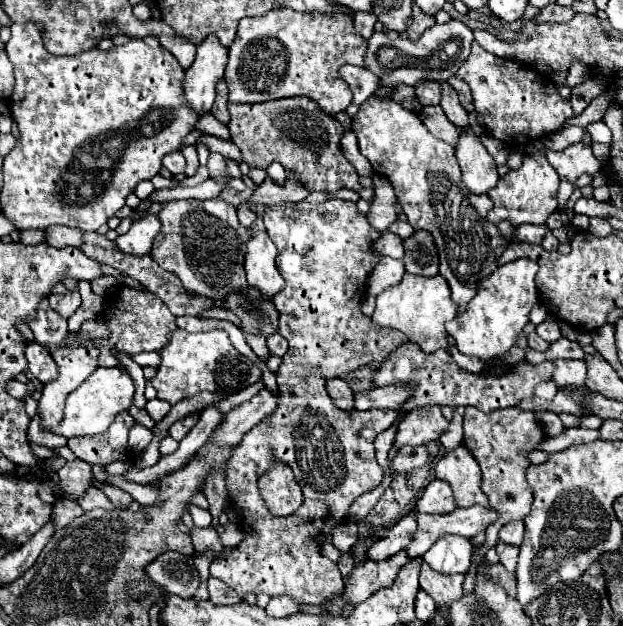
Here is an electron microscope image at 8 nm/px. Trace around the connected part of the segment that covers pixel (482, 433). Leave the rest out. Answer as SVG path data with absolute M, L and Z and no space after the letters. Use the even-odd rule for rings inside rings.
M466 407L462 445L466 445L466 449L472 453L472 457L478 461L478 465L482 469L482 491L488 495L490 509L494 509L498 513L498 519L492 525L488 525L486 541L479 546L478 552L473 555L470 571L466 573L466 581L464 581L464 593L472 593L474 569L488 549L496 545L500 527L512 519L524 519L530 513L532 491L526 485L526 469L528 469L526 455L532 449L536 449L536 445L544 437L546 437L544 429L536 423L534 413L530 413L530 411L508 407L508 409L498 409L492 413L482 413L480 409Z

